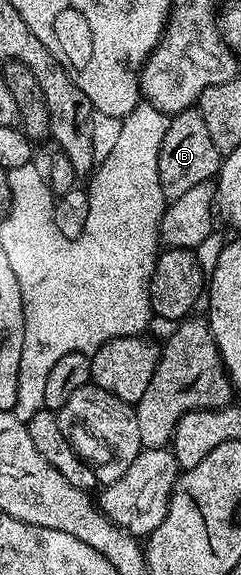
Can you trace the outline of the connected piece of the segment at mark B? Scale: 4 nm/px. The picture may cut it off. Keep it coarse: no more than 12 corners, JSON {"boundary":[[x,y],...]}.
{"boundary":[[199,110],[171,116],[158,157],[165,200],[215,180],[222,154]]}

